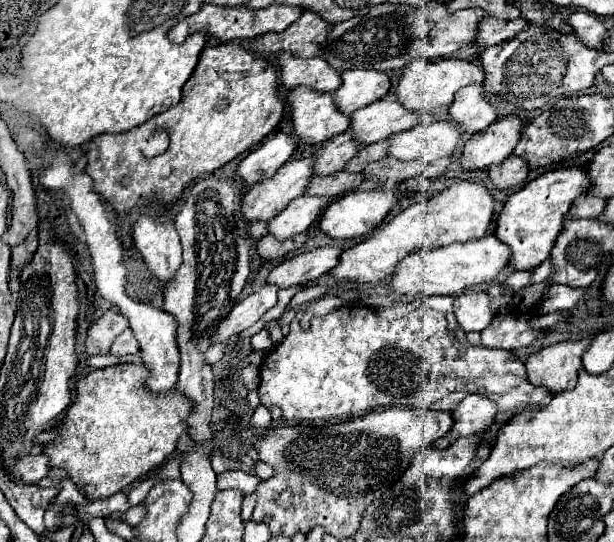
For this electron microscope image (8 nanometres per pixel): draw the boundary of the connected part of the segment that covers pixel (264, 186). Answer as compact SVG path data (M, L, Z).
M313 159L287 161L271 179L255 183L241 201L243 221L269 221L273 213L279 213L291 199L305 193L309 179L313 177Z

